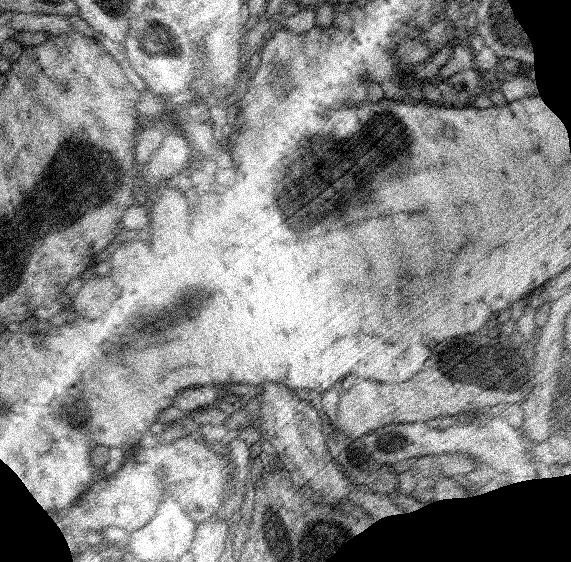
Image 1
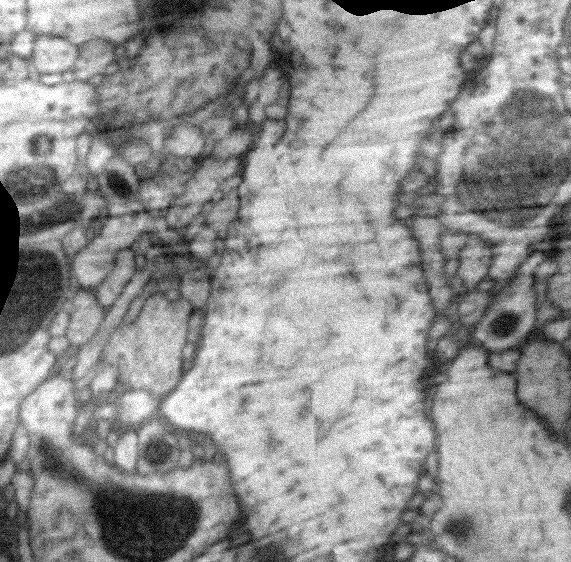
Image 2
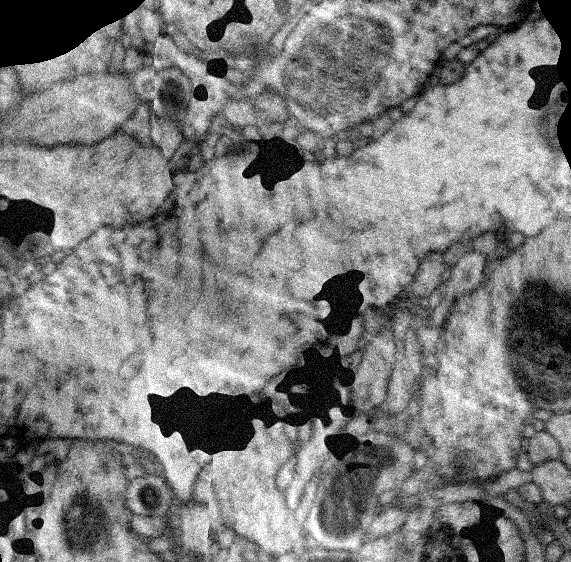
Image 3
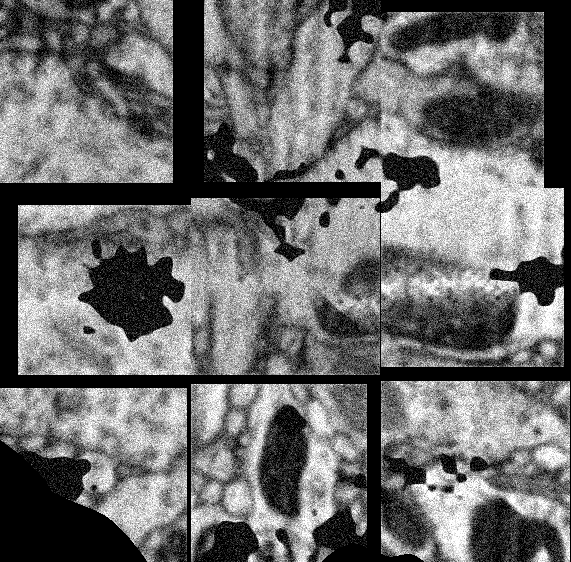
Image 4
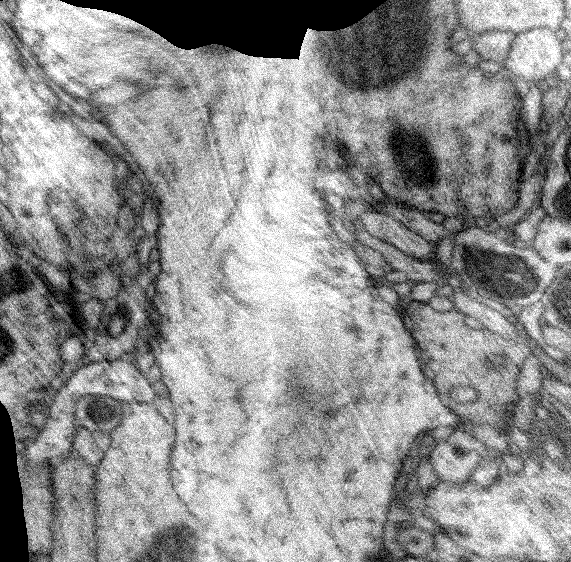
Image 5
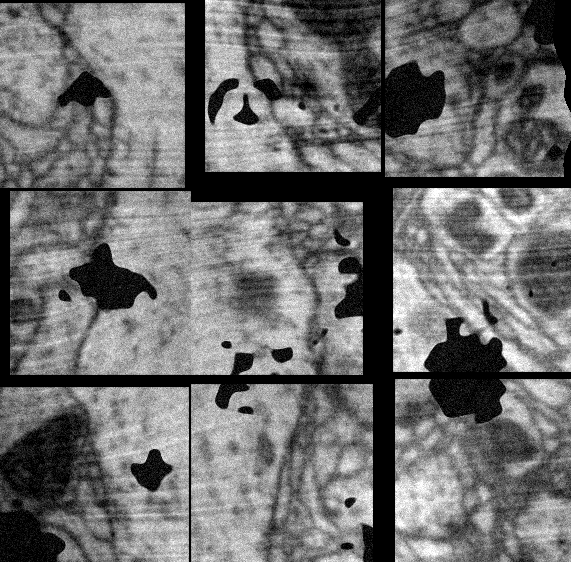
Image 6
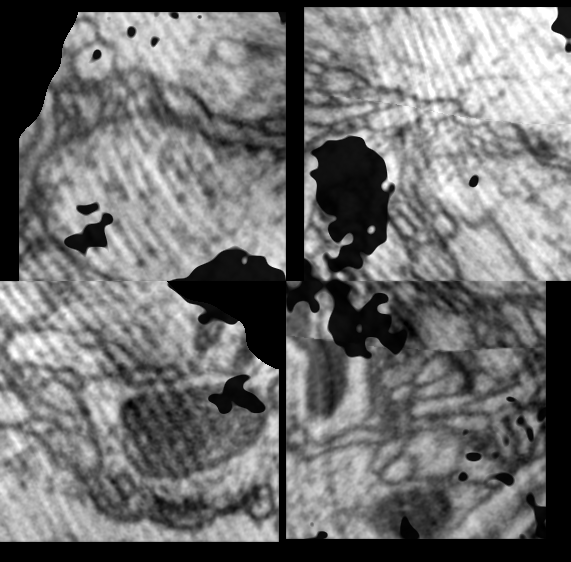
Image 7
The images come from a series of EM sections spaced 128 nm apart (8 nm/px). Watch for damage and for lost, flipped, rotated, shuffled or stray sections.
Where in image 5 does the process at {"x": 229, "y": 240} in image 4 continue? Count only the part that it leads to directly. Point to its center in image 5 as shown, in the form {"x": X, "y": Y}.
{"x": 341, "y": 182}

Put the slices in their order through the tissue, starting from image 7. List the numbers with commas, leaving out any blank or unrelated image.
7, 2, 3, 5, 6, 1, 4

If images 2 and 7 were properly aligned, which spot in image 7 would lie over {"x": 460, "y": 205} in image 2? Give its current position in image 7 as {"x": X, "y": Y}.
{"x": 129, "y": 461}

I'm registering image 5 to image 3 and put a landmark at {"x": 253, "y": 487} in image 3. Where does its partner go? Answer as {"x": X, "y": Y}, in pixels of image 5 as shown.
{"x": 477, "y": 350}

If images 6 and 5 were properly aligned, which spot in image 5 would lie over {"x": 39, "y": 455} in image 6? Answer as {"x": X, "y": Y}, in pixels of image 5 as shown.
{"x": 158, "y": 558}

